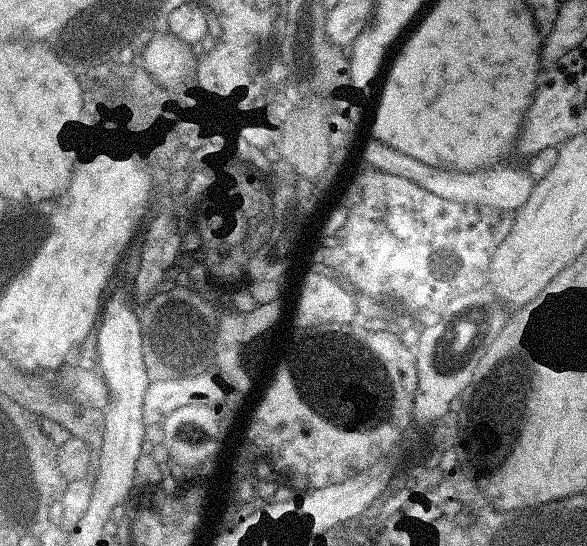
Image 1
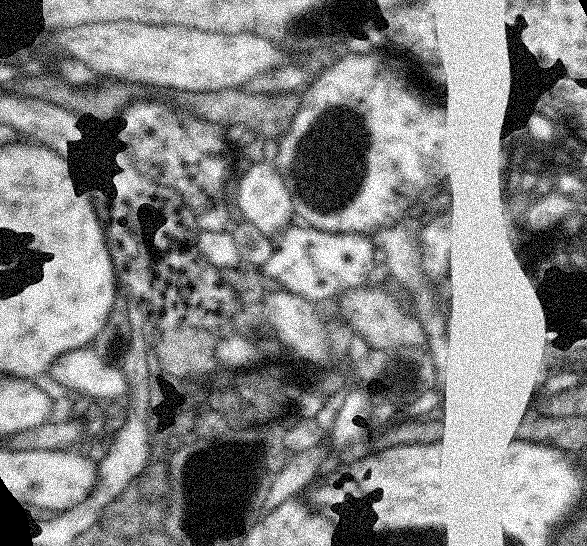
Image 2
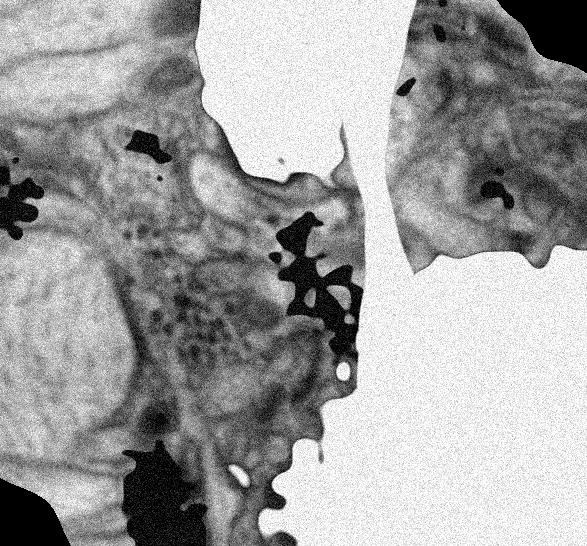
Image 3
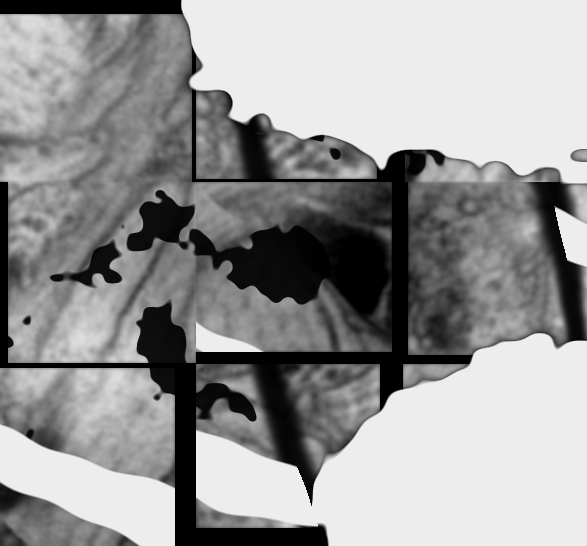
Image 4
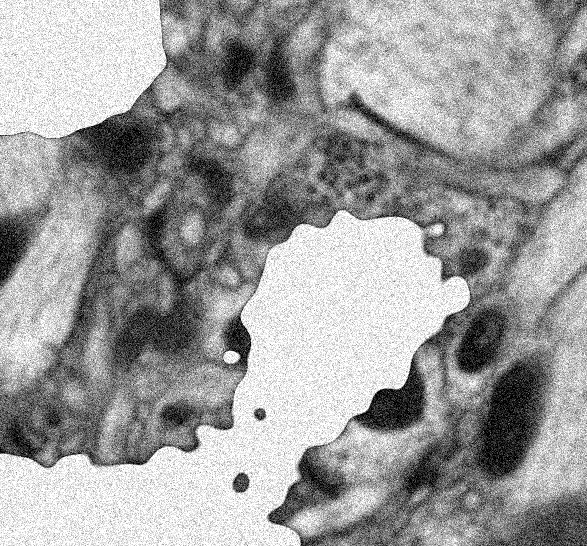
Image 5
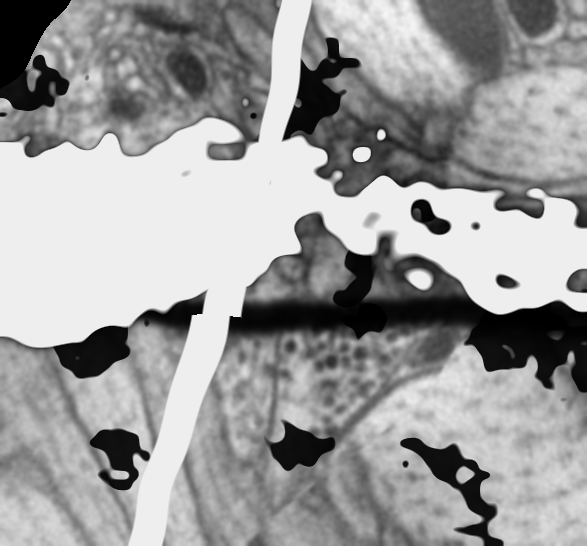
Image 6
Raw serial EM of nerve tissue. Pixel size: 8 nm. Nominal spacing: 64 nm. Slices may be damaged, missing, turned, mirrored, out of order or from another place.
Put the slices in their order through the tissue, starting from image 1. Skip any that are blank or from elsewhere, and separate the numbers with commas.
1, 5, 3, 2, 4, 6

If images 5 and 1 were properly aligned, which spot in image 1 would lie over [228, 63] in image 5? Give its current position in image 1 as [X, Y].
[250, 55]

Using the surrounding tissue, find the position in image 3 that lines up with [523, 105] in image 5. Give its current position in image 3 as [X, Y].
[37, 241]

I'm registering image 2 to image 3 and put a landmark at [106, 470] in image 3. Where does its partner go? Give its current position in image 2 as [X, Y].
[46, 387]

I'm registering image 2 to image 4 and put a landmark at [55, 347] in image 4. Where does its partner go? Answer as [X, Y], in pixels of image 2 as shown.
[277, 77]

